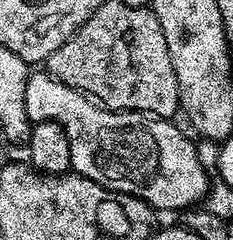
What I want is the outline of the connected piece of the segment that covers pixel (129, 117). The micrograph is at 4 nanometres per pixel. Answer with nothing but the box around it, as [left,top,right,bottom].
[26,71,210,210]

